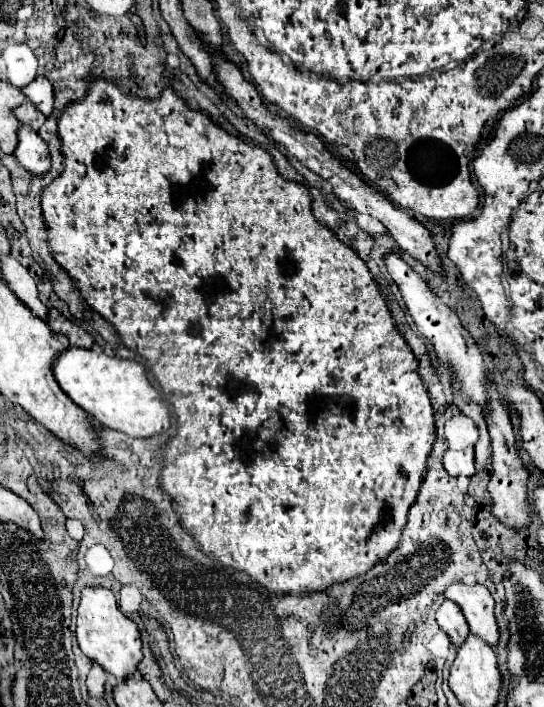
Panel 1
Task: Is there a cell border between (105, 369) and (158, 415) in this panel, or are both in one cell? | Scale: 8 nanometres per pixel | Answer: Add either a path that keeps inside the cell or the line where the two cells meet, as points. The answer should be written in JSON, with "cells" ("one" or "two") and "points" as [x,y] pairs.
{"cells":"one","points":[[127,396]]}

